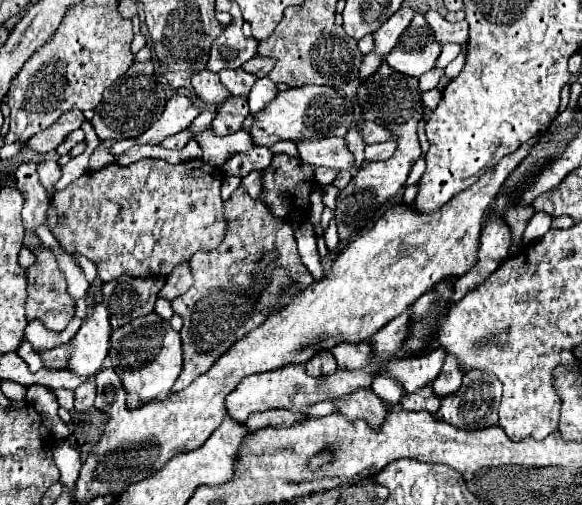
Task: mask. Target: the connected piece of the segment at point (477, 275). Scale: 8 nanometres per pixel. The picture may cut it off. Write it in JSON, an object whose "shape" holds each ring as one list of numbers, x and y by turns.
{"shape":[[487,214,481,236,479,236,479,258,477,264,467,273,456,279,451,303,457,303,467,292,485,282,499,266,509,258,511,230,495,214]]}

